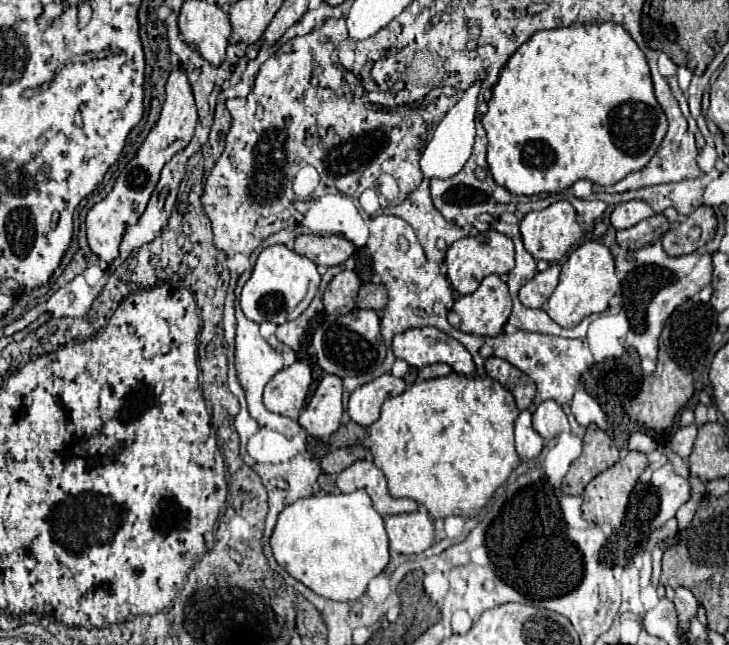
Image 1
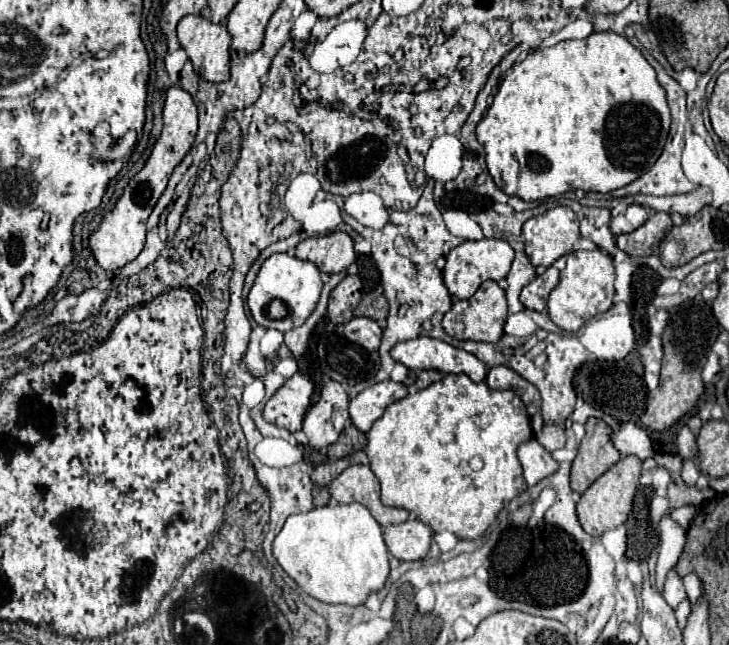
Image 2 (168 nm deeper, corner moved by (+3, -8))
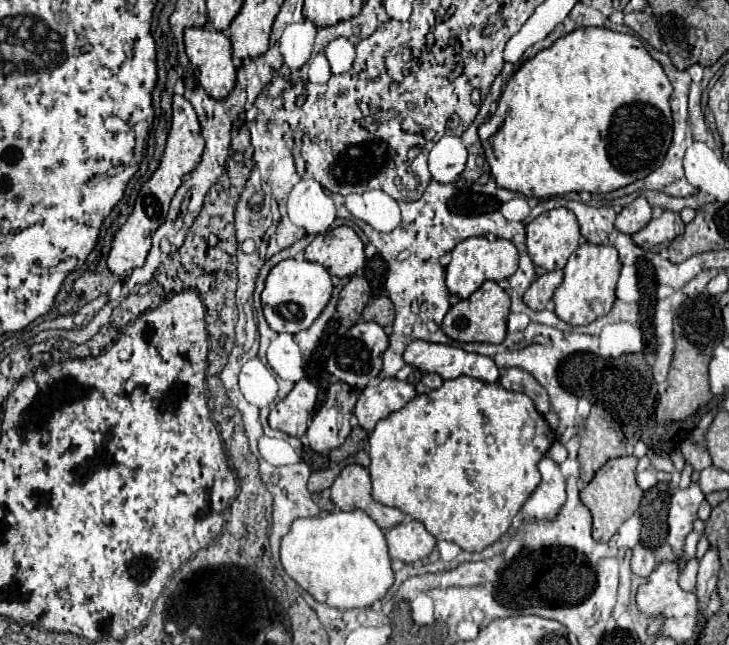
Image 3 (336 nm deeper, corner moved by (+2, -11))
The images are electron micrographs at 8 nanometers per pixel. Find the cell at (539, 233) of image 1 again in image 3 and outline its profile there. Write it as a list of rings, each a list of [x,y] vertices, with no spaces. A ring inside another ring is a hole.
[[[568,208],[544,212],[526,226],[528,254],[536,266],[546,270],[564,268],[568,256],[576,252],[578,240],[578,220]]]

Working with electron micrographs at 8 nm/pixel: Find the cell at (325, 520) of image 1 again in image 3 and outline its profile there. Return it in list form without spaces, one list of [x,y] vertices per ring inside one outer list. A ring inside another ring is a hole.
[[[326,512],[316,518],[298,518],[282,538],[280,560],[286,574],[316,602],[338,610],[368,608],[384,598],[394,584],[388,546],[378,524],[364,512]]]

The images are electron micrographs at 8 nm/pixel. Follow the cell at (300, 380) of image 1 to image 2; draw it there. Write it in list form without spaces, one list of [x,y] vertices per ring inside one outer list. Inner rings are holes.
[[[295,373],[283,383],[283,387],[265,403],[263,417],[279,427],[289,429],[291,433],[301,429],[303,417],[309,409],[314,383],[308,375]]]

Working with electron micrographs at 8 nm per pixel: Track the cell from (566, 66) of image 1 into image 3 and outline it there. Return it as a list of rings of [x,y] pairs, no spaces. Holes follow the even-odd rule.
[[[590,26],[590,28],[576,28],[574,32],[558,38],[550,48],[538,52],[534,58],[526,60],[518,72],[514,72],[506,84],[506,90],[502,92],[500,100],[498,100],[498,110],[496,114],[492,114],[478,130],[482,146],[484,146],[484,156],[490,164],[490,172],[496,180],[498,186],[508,188],[512,192],[520,192],[524,196],[536,196],[536,198],[548,198],[548,196],[562,196],[568,192],[592,192],[592,194],[604,194],[604,192],[612,192],[618,190],[622,186],[628,186],[644,176],[648,176],[648,172],[654,172],[664,156],[666,150],[672,142],[672,112],[670,112],[670,94],[672,94],[672,84],[668,80],[668,76],[664,74],[660,62],[656,62],[648,50],[644,48],[644,44],[632,36],[632,34],[622,34],[622,32],[614,32],[608,28],[600,28],[600,26]]]

